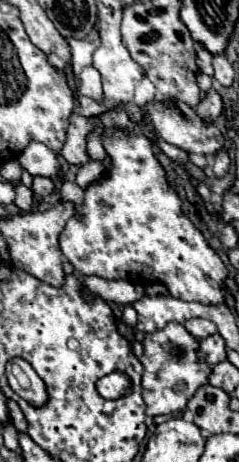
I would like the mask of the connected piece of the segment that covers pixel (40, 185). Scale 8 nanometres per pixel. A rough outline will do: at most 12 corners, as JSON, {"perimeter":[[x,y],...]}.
{"perimeter":[[34,176],[32,192],[36,196],[50,196],[54,184],[50,178]]}

